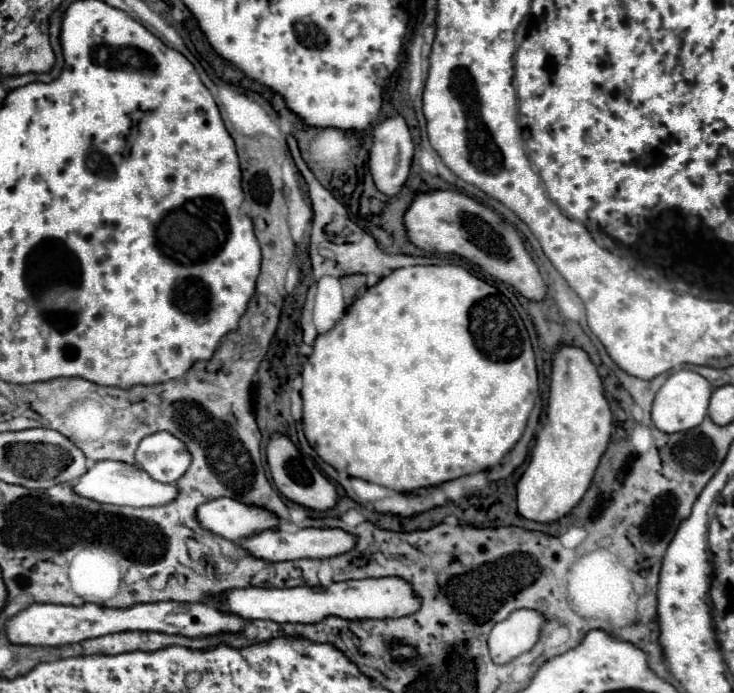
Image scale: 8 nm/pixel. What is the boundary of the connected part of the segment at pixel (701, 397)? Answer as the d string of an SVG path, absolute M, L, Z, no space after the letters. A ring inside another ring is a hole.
M689 369L677 371L677 373L667 377L663 387L655 395L655 401L651 407L653 425L665 433L677 433L677 431L693 429L693 427L701 425L701 421L705 419L709 397L711 397L711 385L705 377L701 377L699 373L689 371Z

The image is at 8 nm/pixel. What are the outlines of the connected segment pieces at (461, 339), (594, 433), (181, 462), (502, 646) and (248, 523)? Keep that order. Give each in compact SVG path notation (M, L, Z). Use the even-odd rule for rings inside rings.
M427 265L427 267L403 267L395 269L391 275L383 277L377 285L369 287L361 297L355 299L345 317L325 335L319 335L313 345L313 355L303 367L303 431L309 445L317 455L351 477L383 485L399 493L411 493L417 489L429 489L453 481L463 475L487 471L499 465L501 459L513 449L521 439L529 413L537 399L537 369L535 355L527 335L527 329L511 305L511 301L501 295L493 285L477 279L469 271L457 265Z
M561 347L553 357L553 373L549 387L549 403L547 403L547 421L537 431L531 461L517 483L517 509L519 515L537 523L555 523L565 517L585 495L589 483L595 475L601 455L607 449L611 437L611 409L603 395L601 377L595 365L589 361L587 353L579 347Z
M167 431L145 437L135 451L135 465L161 483L175 483L191 465L185 443Z
M519 609L489 633L489 653L497 665L505 665L533 649L545 619L533 609Z
M229 497L211 499L199 505L195 517L201 527L233 543L277 525L277 517L273 513L259 507L249 507Z

